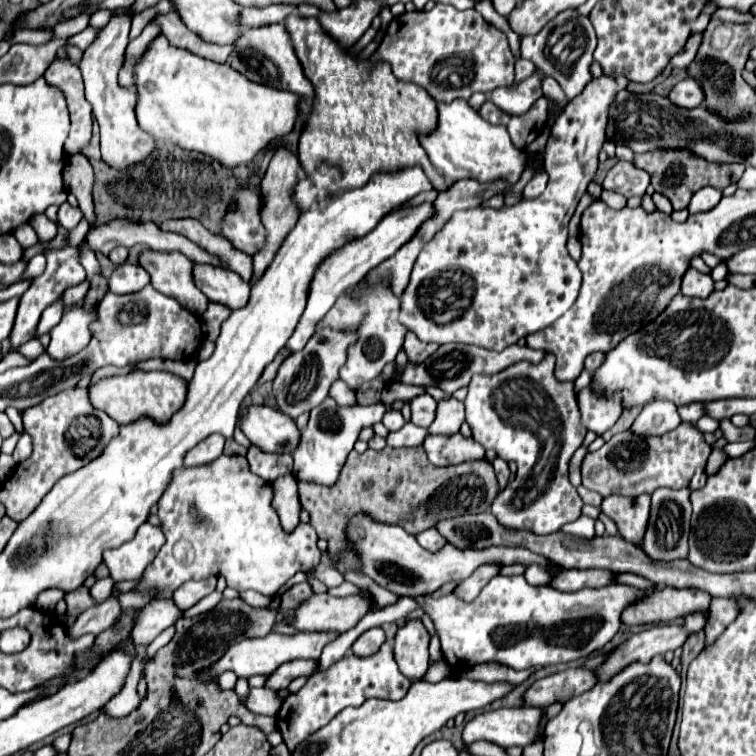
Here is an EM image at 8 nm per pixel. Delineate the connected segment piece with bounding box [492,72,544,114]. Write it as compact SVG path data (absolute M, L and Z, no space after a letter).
M536 72L518 84L496 88L492 92L492 102L508 114L524 114L542 96L540 80L544 80L544 74Z

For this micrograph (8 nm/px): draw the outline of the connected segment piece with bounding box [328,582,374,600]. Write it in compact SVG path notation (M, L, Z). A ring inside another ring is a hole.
M344 582L344 584L340 584L338 588L330 588L328 590L332 596L350 596L350 594L368 594L372 600L374 600L374 596L370 594L370 592L362 592L360 588L356 588L354 584L348 584L348 582Z

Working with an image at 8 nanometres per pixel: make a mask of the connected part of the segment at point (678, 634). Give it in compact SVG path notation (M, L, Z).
M706 610L706 612L694 612L694 614L688 614L688 616L684 618L682 624L654 626L654 628L650 628L650 630L646 630L646 632L634 634L628 642L624 642L622 646L618 646L602 666L596 668L598 678L600 678L600 680L610 680L612 676L616 676L616 674L618 674L624 666L628 666L630 662L636 662L636 660L640 660L640 662L648 662L648 660L650 660L652 656L656 656L656 654L664 654L664 652L668 652L668 650L676 650L676 648L680 648L680 646L688 640L690 634L696 634L696 632L700 632L700 630L706 626L708 616L710 616L708 610Z

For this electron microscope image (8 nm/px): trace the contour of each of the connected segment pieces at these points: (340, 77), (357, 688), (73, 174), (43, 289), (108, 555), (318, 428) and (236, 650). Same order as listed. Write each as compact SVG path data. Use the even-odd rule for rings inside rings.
M290 14L284 20L284 26L288 28L288 34L292 36L292 44L296 46L296 58L300 60L304 68L304 76L312 82L314 88L314 100L312 100L312 110L306 120L306 126L300 134L298 140L298 158L302 168L310 174L316 170L316 164L326 160L330 164L336 164L342 168L344 178L338 186L338 190L348 190L348 188L360 188L370 180L372 174L376 172L392 172L400 170L412 164L420 164L436 190L446 190L444 178L434 170L430 164L424 148L418 142L416 134L432 132L436 128L436 102L424 88L418 84L404 84L392 76L392 70L384 62L370 62L358 60L356 56L348 54L344 46L340 46L334 38L328 36L328 32L320 26L316 18L302 18L298 14Z
M384 642L380 650L368 658L358 656L344 656L330 668L316 672L316 676L310 676L308 682L296 692L288 694L282 700L280 712L276 714L276 726L282 734L284 744L288 746L288 752L292 754L296 750L296 744L300 744L306 736L314 734L318 728L326 726L338 712L342 712L348 706L360 706L368 698L384 698L384 700L402 700L408 692L412 682L398 670L398 664L394 660L392 644ZM294 718L296 718L296 732L302 738L294 738Z
M84 154L70 156L68 164L64 168L64 184L66 184L68 192L72 192L78 198L80 210L88 218L88 222L94 216L92 182L94 182L94 172L92 172L88 158Z
M72 246L50 248L50 250L44 252L44 256L46 256L46 270L44 270L44 274L34 278L30 288L26 290L26 294L20 298L16 322L14 322L14 328L10 332L10 352L16 352L18 346L22 346L24 342L34 338L40 314L42 314L42 310L48 304L58 300L66 288L70 288L70 286L74 286L74 284L78 284L78 282L82 282L86 278L86 272L84 272L84 268L78 262L78 248L72 248Z
M144 522L136 536L124 542L120 548L104 552L104 562L110 570L112 580L136 580L144 574L146 566L154 560L158 550L164 544L164 534L160 528Z
M330 396L316 408L310 410L310 420L300 436L300 444L292 452L294 458L294 474L298 480L312 480L316 484L334 484L340 476L340 468L346 462L358 434L364 426L376 424L382 420L386 406L382 402L370 406L346 406L340 408Z
M270 632L266 638L256 638L256 640L242 640L238 644L234 644L232 648L228 648L228 652L218 660L218 664L214 664L210 670L202 672L202 680L206 682L210 676L214 674L222 674L224 670L232 670L236 672L236 676L254 676L254 674L272 674L280 664L296 660L296 658L314 658L318 660L322 654L322 648L334 640L338 634L334 632L312 632L312 634L294 634L294 636L286 636L280 632Z

